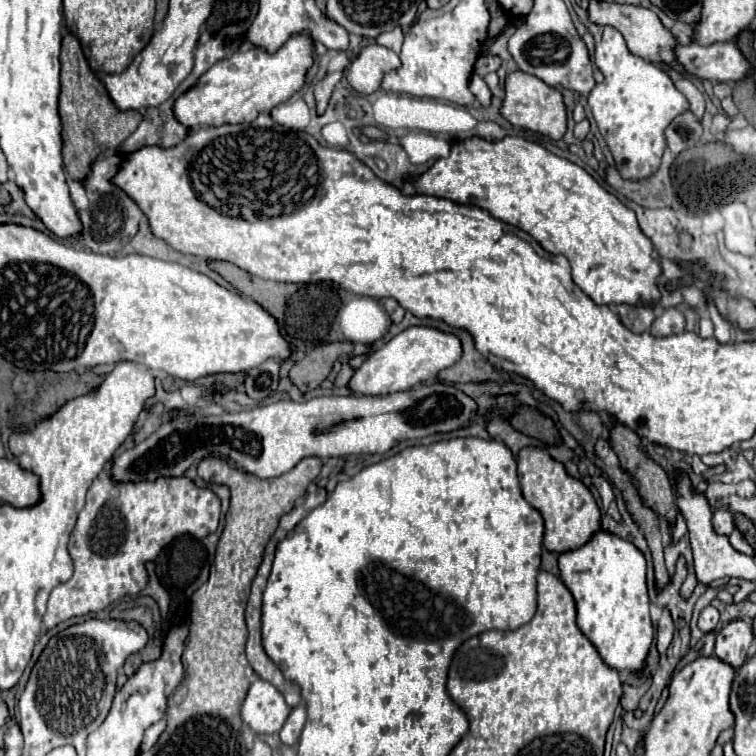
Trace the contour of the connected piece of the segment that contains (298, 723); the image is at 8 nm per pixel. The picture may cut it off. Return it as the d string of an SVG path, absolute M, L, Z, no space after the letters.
M300 702L300 706L292 708L286 724L280 730L282 742L284 744L296 744L298 738L300 738L302 728L304 728L304 722L306 722L306 706L304 706L304 702Z

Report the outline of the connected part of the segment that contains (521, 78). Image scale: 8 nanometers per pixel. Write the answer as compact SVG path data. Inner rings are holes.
M516 70L506 78L506 96L502 104L502 116L512 124L532 132L540 132L552 140L560 140L566 132L566 108L562 94L554 88L548 88L536 76Z

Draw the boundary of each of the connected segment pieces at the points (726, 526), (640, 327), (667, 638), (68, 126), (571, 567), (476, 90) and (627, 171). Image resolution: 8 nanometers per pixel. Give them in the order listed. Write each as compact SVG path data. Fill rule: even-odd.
M720 506L714 510L714 528L718 534L732 534L734 520L728 506Z
M620 304L620 306L616 306L616 314L622 320L622 324L628 330L632 330L634 334L648 332L652 322L654 322L654 310L646 308L646 306L626 306L626 304Z
M666 608L662 610L662 618L658 622L658 632L656 634L658 634L658 652L664 654L666 648L670 646L670 642L672 642L672 636L674 636L674 622L672 622L672 616Z
M72 34L64 36L60 62L62 62L62 76L60 76L60 80L62 80L60 118L62 118L62 138L64 138L62 156L64 156L64 166L66 166L68 176L70 176L72 180L76 180L76 182L82 182L82 180L90 174L90 164L92 164L102 152L106 152L106 150L116 150L116 148L124 142L124 138L128 138L128 134L132 134L132 130L136 130L136 126L140 124L142 114L136 112L136 110L120 112L120 110L112 104L112 100L110 100L104 84L92 74L86 58L84 58L84 54L82 54L82 50L80 50L80 42L78 42L76 36L72 36Z
M600 530L582 548L560 554L558 566L560 578L576 602L576 624L584 632L584 636L596 646L602 660L612 670L640 672L646 666L646 656L654 640L654 628L650 622L650 600L646 588L646 560L642 552L632 542Z
M474 74L472 80L470 80L470 92L476 96L476 100L478 100L484 108L490 106L490 98L492 98L490 88L486 86L486 82L484 82L478 74Z
M604 26L602 42L594 52L594 62L604 74L604 82L596 84L588 96L588 106L592 108L598 130L604 136L612 156L618 162L626 160L626 168L618 168L622 178L650 178L658 170L666 150L664 130L672 118L684 114L690 108L688 100L660 66L630 54L622 34L612 26Z

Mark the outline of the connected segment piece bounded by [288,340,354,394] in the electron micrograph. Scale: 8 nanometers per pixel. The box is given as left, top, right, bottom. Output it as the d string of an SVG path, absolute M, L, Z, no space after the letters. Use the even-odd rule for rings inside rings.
M332 342L332 344L322 344L316 346L304 360L296 362L290 370L290 380L294 386L300 388L300 392L310 392L318 388L330 374L334 362L342 354L350 354L354 348L352 342Z

